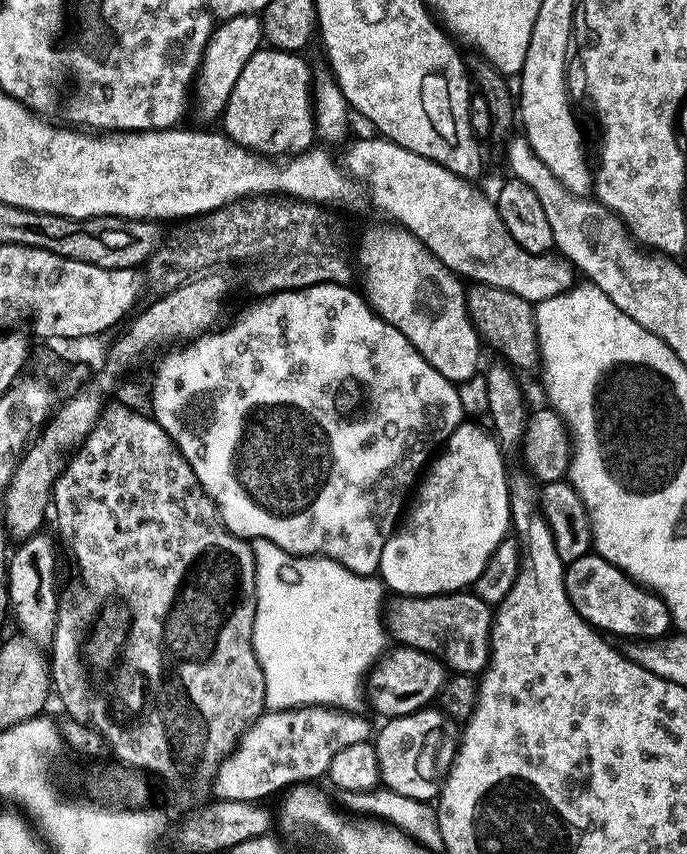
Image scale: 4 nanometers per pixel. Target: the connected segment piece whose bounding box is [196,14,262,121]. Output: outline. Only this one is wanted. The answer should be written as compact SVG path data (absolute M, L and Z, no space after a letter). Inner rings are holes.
M254 14L235 16L215 26L217 28L214 28L208 44L204 47L204 59L198 69L199 75L208 76L208 80L197 86L196 100L200 103L200 112L206 119L219 121L234 90L234 82L238 82L238 74L242 74L242 66L246 66L246 62L250 62L252 55L261 47L262 33L260 19Z

